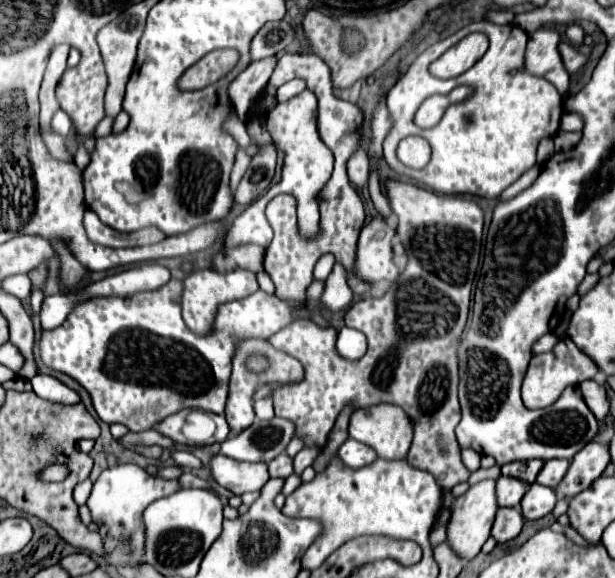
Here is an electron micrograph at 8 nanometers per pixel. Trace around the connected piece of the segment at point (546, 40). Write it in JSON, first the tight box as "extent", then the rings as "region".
{"extent":[526,27,570,95],"region":[[[540,27],[528,35],[526,71],[550,81],[560,95],[568,93],[570,75],[558,53],[560,35],[550,27]]]}

